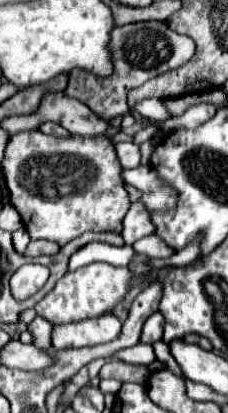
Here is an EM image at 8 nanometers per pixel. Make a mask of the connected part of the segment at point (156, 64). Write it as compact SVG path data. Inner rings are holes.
M146 21L146 23L132 23L120 25L112 31L112 61L114 61L114 75L112 77L92 77L86 71L76 69L70 75L68 87L64 95L82 101L88 105L98 117L110 121L114 117L128 113L126 95L130 89L144 85L148 79L160 77L184 63L188 63L194 55L194 41L188 35L180 35L168 27L164 21Z

